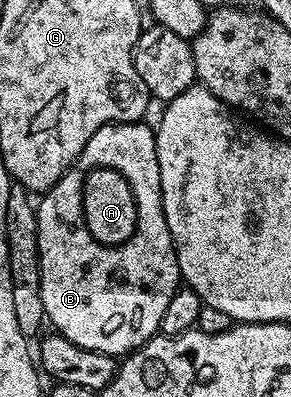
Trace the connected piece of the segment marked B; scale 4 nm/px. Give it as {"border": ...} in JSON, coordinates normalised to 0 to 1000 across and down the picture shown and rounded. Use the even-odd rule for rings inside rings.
{"border":[[[498,307],[467,312],[371,312],[340,327],[326,327],[326,338],[313,338],[313,358],[299,358],[299,368],[285,368],[285,378],[271,388],[261,416],[234,423],[203,448],[203,458],[189,458],[189,469],[175,469],[124,506],[127,529],[127,652],[141,660],[141,748],[148,751],[148,781],[155,783],[158,809],[175,819],[186,816],[192,844],[223,846],[244,861],[258,861],[258,872],[285,872],[285,882],[326,882],[351,887],[392,902],[426,899],[464,877],[481,877],[488,866],[522,856],[543,844],[553,824],[553,804],[574,781],[574,771],[588,761],[598,736],[612,733],[615,708],[622,705],[622,683],[608,668],[608,630],[595,622],[595,602],[588,599],[588,579],[574,569],[574,549],[560,539],[560,499],[553,496],[553,451],[546,448],[546,398],[540,395],[540,335],[522,320],[512,322]],[[316,423],[378,423],[409,438],[423,438],[423,448],[436,448],[436,458],[457,481],[464,499],[464,519],[471,521],[471,577],[460,579],[454,599],[433,615],[399,620],[364,620],[333,612],[313,599],[313,589],[292,567],[285,549],[285,499],[278,496],[278,463],[292,456],[292,436]]]}

